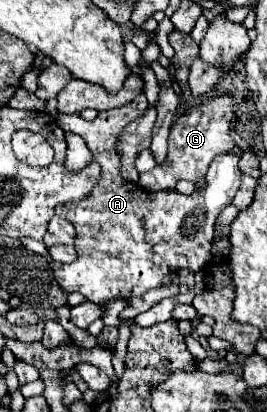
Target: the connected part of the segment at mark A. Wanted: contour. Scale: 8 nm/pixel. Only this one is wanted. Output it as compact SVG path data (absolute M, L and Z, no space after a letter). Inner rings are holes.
M138 94L138 98L134 98L134 102L128 102L128 106L120 106L120 108L112 108L112 110L102 110L98 112L96 120L86 122L82 120L78 114L58 114L58 124L62 126L64 132L74 132L78 136L84 138L86 146L92 152L92 158L98 162L100 166L100 180L94 186L94 190L82 198L82 202L68 202L68 204L60 204L56 214L70 220L76 228L76 240L74 240L74 248L78 252L76 262L72 264L58 264L58 262L50 262L50 268L54 270L54 276L58 280L58 286L64 292L80 292L82 296L86 296L90 302L100 304L106 298L120 298L120 300L128 300L134 296L142 296L144 292L148 292L150 288L158 288L164 284L164 280L170 274L170 268L204 268L206 262L210 262L212 254L212 240L214 240L214 222L220 214L220 210L224 210L238 186L240 186L240 168L238 168L238 154L220 154L218 158L214 158L214 162L208 168L208 174L204 178L204 182L190 194L180 194L178 190L162 190L162 192L148 192L142 190L138 184L132 182L124 182L120 176L120 154L116 152L116 140L120 136L120 132L124 130L124 126L142 116L148 108L146 96Z

